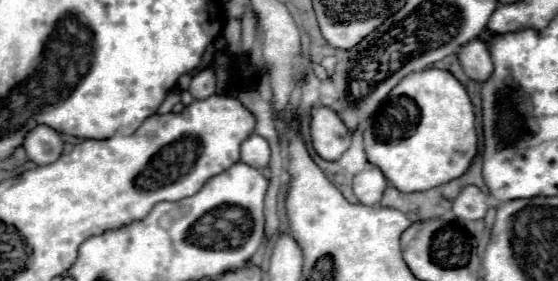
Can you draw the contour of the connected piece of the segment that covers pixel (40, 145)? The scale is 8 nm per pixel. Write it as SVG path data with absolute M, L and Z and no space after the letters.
M38 125L24 137L22 147L30 161L34 161L36 165L42 165L42 163L54 163L54 159L62 155L64 141L56 129L48 125Z

